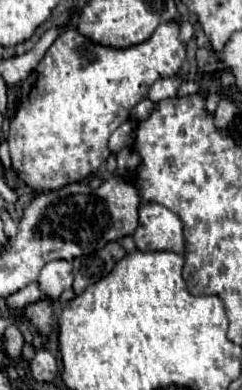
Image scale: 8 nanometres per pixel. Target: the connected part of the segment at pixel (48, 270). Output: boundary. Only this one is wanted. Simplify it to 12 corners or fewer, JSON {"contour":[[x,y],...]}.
{"contour":[[66,260],[48,262],[38,278],[40,290],[58,300],[72,286]]}

